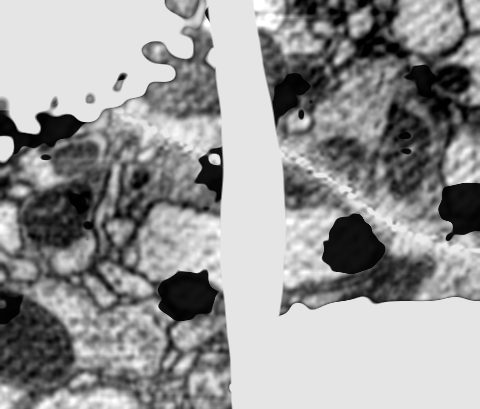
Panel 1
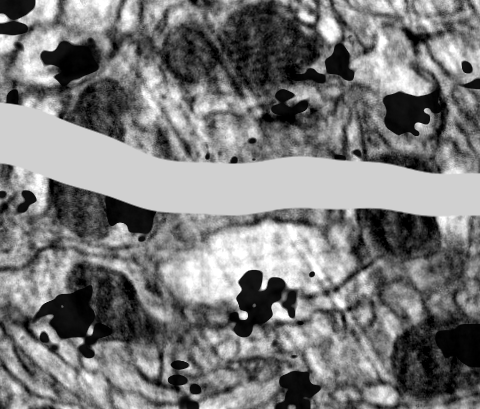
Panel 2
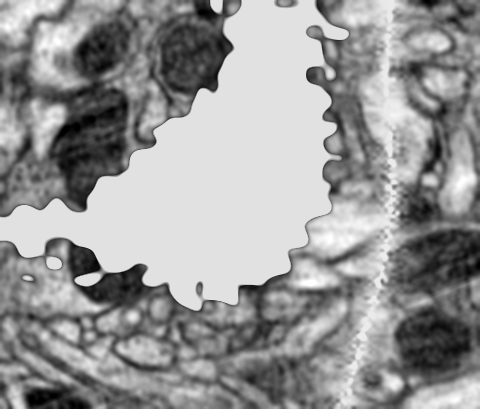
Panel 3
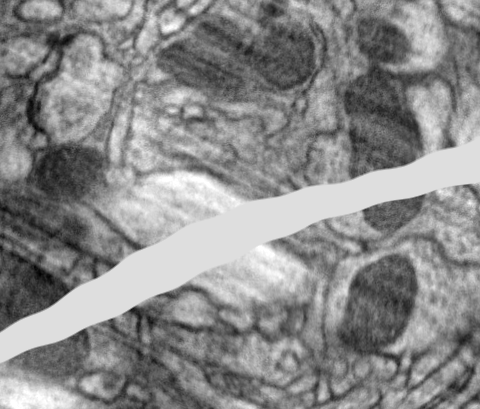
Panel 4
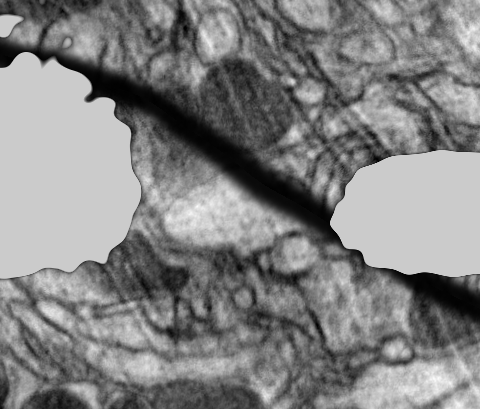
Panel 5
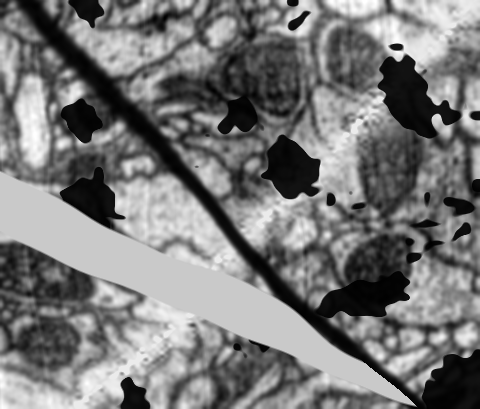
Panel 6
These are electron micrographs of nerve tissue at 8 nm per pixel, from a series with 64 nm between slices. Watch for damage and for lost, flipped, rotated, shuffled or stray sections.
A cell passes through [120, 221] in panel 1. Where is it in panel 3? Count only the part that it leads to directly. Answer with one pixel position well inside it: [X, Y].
[361, 188]

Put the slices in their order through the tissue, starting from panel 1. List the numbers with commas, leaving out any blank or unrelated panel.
1, 5, 2, 4, 3, 6

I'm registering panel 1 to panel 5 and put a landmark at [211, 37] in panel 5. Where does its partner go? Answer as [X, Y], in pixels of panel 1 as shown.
[268, 7]

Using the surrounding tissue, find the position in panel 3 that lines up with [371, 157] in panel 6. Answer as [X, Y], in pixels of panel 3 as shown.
[109, 159]

